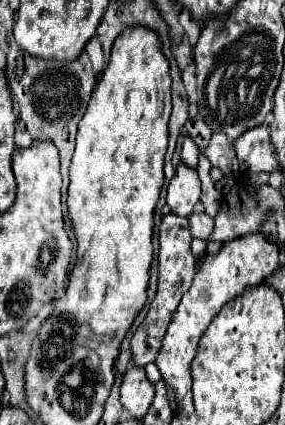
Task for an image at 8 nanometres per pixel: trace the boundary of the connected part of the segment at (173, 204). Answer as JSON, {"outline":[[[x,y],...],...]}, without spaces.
{"outline":[[[180,163],[176,169],[176,175],[172,177],[168,185],[168,197],[166,197],[170,209],[176,215],[190,217],[192,207],[200,201],[200,177],[198,171],[188,167],[186,163]]]}

